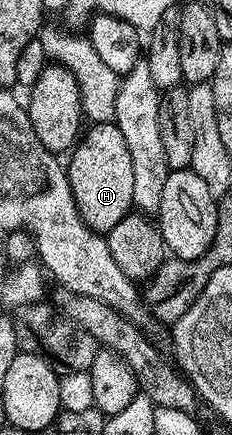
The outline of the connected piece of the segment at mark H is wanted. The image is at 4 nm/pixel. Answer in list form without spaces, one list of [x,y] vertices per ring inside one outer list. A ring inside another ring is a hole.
[[[97,122],[86,127],[85,133],[76,141],[65,169],[71,185],[71,195],[75,197],[77,212],[81,220],[90,230],[106,232],[121,224],[121,220],[133,210],[133,159],[129,157],[129,147],[125,145],[125,136],[121,136],[121,128],[112,122]]]

